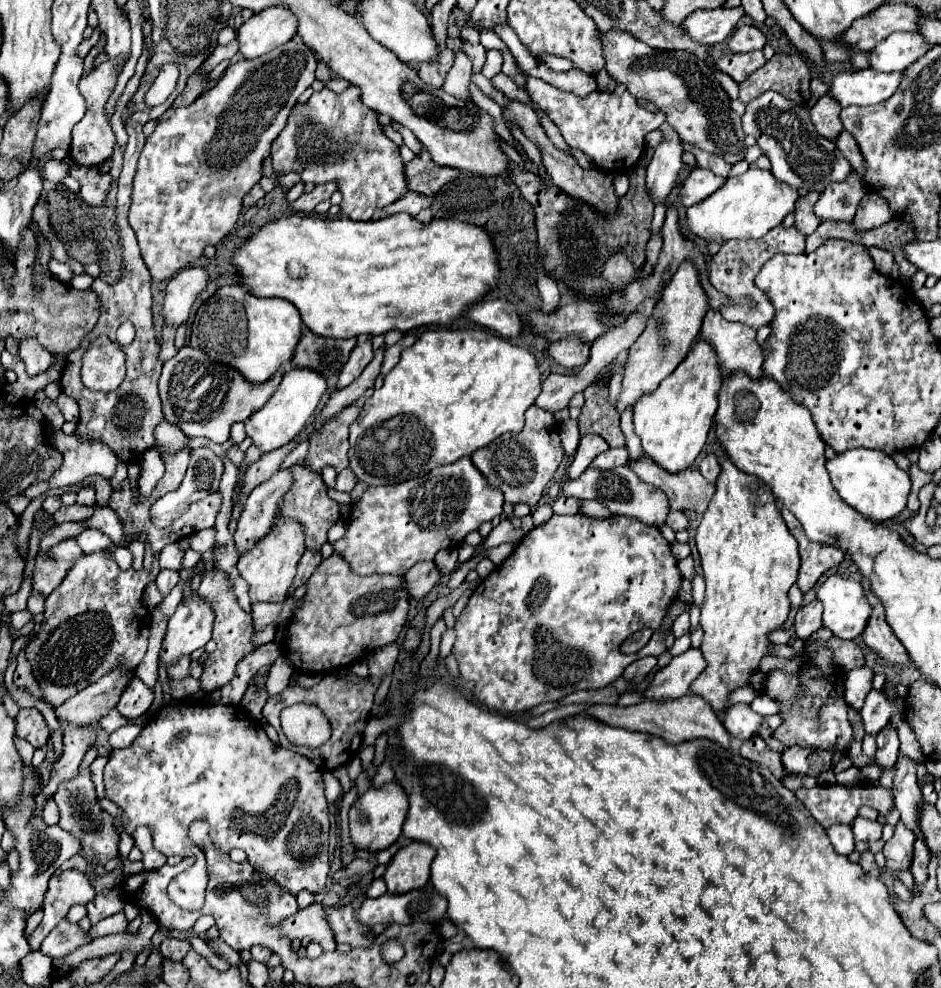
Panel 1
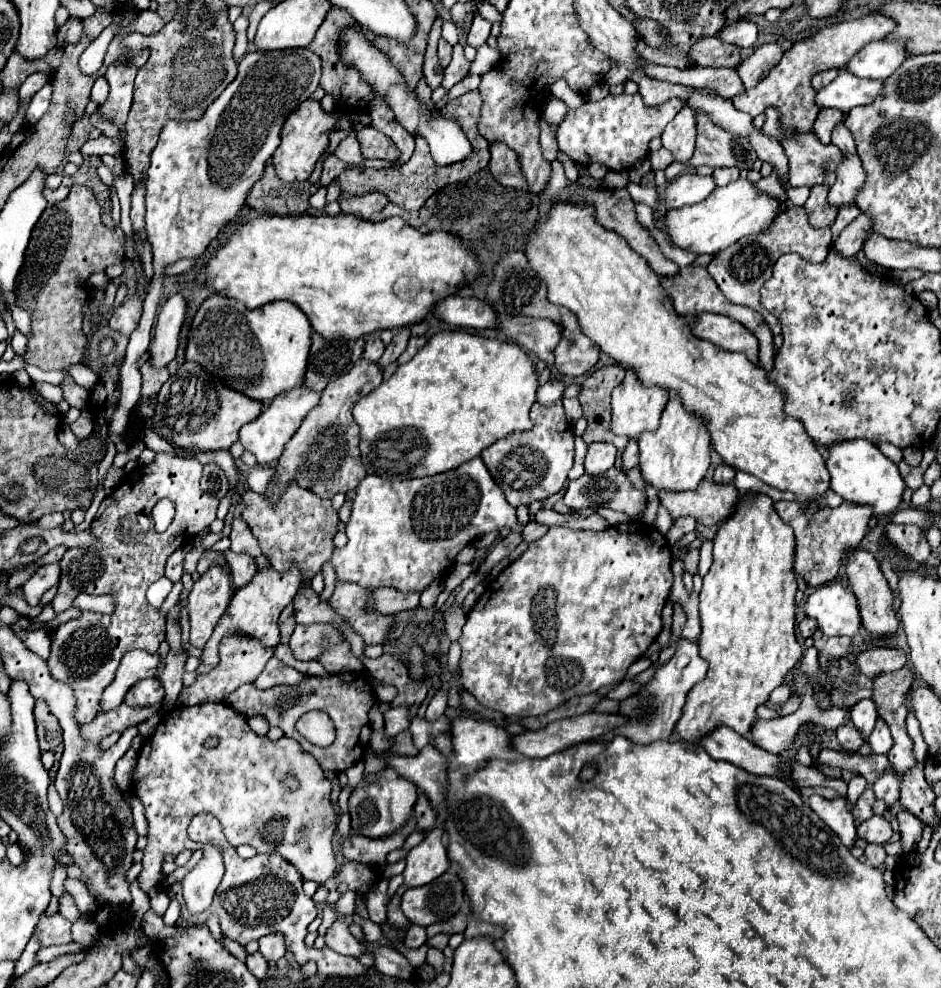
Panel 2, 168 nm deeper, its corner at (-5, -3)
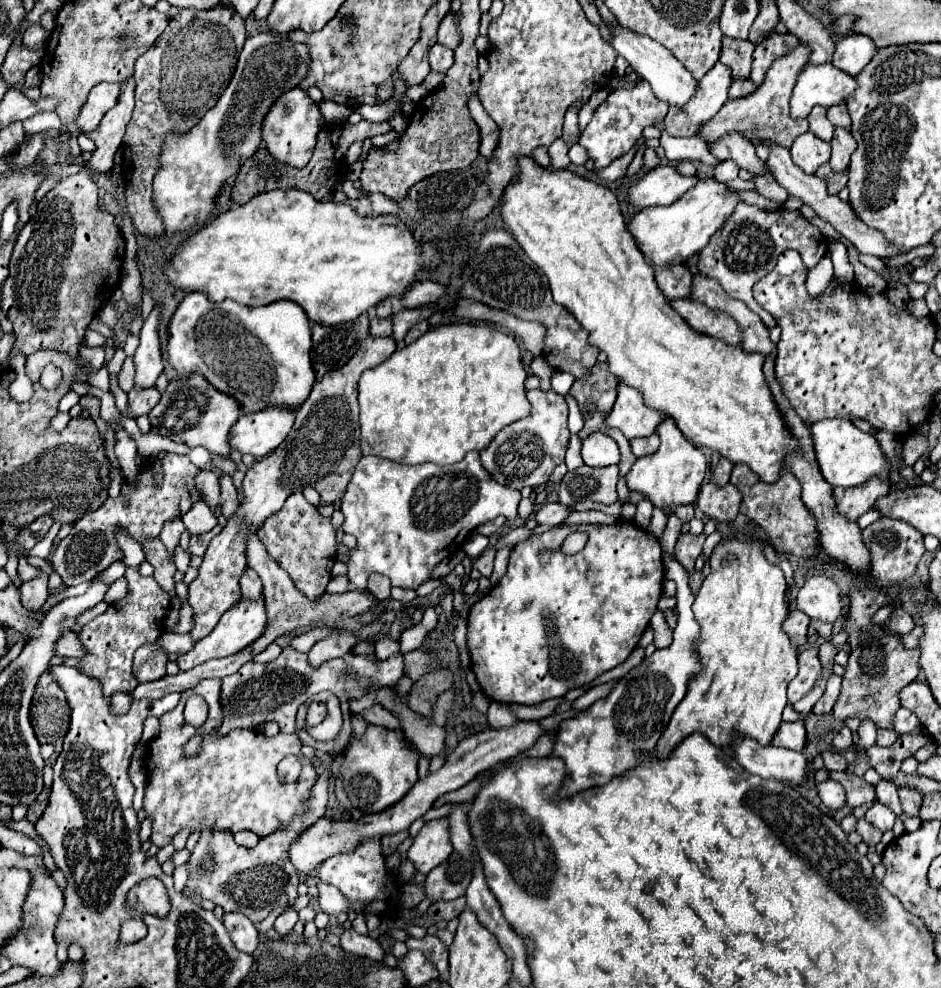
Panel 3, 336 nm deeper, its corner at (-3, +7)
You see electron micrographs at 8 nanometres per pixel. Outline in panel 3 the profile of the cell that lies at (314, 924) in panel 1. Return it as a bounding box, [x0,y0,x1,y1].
[341,928,383,962]

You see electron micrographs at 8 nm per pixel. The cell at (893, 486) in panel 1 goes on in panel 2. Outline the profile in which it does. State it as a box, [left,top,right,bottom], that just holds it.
[827,440,907,516]

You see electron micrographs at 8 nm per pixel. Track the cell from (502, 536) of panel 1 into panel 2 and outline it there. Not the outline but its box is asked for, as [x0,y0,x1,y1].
[521,522,547,542]

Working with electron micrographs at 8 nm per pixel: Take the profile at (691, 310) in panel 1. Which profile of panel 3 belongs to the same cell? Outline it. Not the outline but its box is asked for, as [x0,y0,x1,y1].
[605,384,663,440]

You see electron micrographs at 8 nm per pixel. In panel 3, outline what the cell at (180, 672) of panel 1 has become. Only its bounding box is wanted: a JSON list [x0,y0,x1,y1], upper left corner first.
[174,546,190,572]

